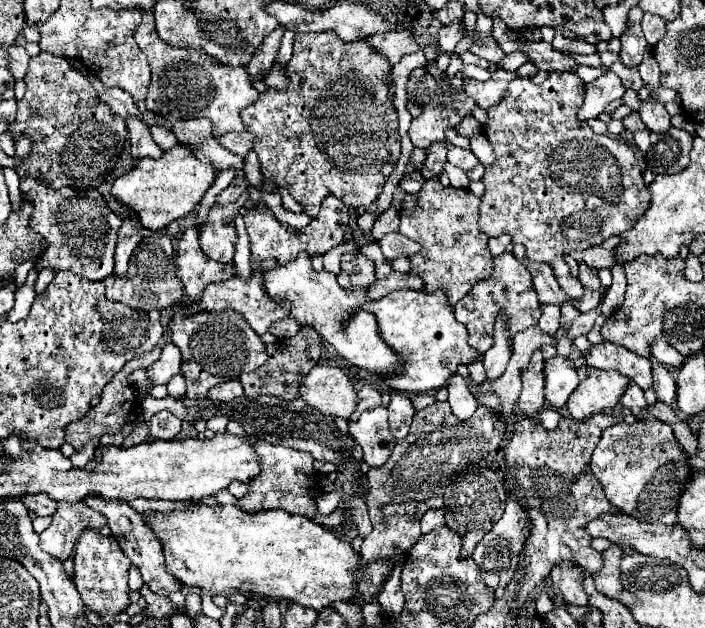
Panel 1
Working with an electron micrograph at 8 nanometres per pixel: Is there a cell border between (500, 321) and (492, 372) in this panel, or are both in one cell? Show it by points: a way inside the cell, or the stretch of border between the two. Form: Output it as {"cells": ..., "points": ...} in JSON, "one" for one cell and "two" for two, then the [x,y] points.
{"cells":"one","points":[[493,371]]}

